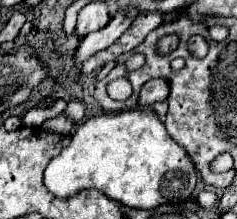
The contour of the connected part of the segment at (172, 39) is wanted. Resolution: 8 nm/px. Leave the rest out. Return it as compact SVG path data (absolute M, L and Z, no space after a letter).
M168 34L168 36L162 36L156 44L156 52L158 54L170 54L174 50L174 46L178 46L178 36L176 34Z

